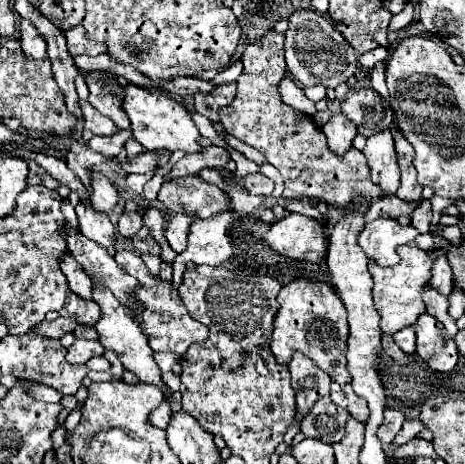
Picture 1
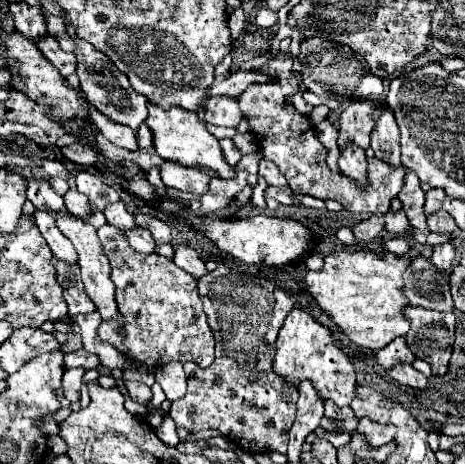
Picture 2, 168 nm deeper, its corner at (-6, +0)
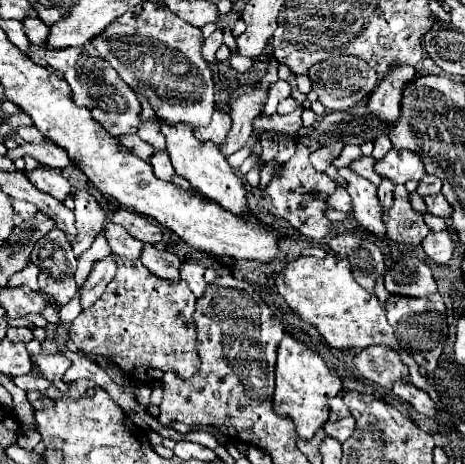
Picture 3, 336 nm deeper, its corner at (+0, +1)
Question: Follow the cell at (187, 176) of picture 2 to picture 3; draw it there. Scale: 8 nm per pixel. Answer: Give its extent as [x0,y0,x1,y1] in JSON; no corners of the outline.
[151,150,193,190]

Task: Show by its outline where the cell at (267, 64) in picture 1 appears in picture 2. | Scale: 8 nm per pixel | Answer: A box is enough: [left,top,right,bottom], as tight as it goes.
[239,53,407,213]

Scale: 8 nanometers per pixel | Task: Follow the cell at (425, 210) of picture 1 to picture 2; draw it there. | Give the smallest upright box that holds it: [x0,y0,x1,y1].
[425,189,445,215]

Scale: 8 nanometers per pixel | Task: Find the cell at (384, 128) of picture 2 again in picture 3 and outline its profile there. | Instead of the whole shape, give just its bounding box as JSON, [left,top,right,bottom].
[367,66,415,124]

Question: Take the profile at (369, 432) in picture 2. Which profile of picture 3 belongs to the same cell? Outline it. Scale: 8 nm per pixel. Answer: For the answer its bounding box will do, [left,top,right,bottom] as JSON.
[323,416,355,442]

